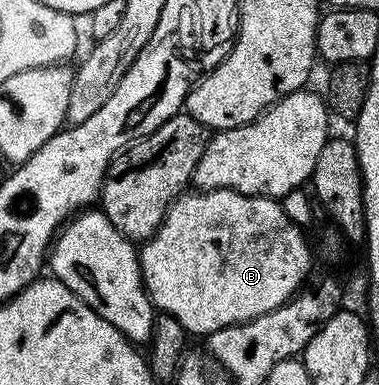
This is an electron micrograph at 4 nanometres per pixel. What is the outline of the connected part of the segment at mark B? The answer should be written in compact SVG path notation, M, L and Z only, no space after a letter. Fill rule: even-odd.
M235 190L184 192L171 203L154 238L138 251L143 286L156 311L168 314L185 327L188 335L206 336L217 328L240 326L273 308L281 308L304 289L313 263L313 250L303 239L304 231L285 216L274 198L238 194Z

